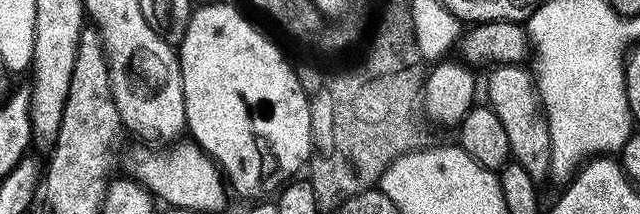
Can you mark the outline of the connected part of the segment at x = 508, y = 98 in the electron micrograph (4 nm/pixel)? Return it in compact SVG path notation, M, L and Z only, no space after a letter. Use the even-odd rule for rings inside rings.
M503 64L495 67L486 84L488 107L495 112L504 131L508 134L508 146L513 163L519 164L535 182L551 175L552 146L550 145L550 127L546 114L542 110L542 101L538 95L536 81L525 67Z

